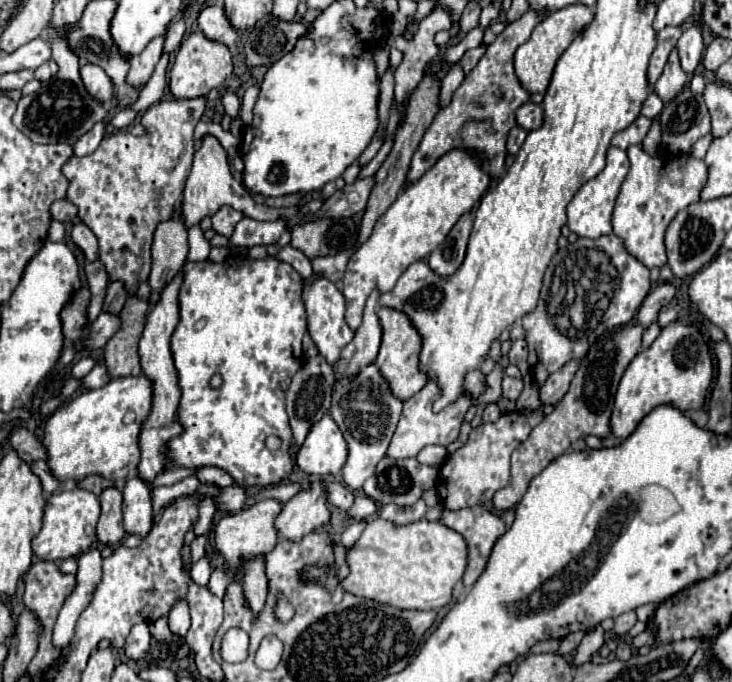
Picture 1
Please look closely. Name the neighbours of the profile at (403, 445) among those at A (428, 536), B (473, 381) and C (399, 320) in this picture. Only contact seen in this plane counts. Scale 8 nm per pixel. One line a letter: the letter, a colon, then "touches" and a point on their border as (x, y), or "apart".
A: apart
B: touches (469, 397)
C: touches (416, 393)

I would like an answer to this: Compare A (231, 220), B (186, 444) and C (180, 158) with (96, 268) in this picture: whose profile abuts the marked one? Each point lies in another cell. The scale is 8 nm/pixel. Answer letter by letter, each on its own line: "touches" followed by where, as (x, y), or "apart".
A: apart
B: apart
C: touches (104, 268)

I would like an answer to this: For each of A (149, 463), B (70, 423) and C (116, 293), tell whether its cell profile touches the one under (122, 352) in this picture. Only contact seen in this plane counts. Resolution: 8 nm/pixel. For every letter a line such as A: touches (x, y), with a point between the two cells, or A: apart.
A: touches (139, 340)
B: touches (126, 375)
C: touches (123, 305)

